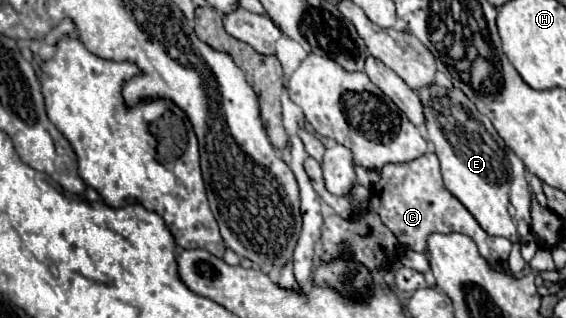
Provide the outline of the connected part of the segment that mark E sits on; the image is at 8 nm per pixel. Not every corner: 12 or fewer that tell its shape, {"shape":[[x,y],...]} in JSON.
{"shape":[[460,89],[416,93],[444,185],[520,241],[502,137]]}

